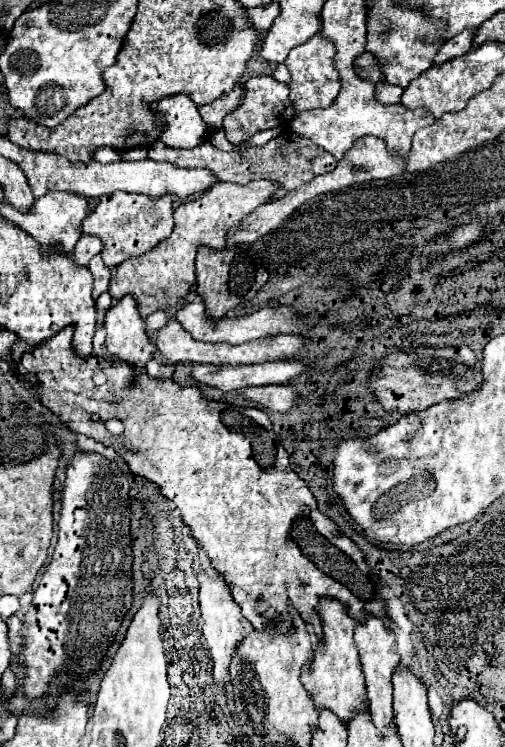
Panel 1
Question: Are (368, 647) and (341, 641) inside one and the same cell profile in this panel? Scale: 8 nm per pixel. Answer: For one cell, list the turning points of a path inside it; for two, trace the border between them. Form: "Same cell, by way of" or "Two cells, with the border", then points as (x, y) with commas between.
Two cells, with the border (357, 621), (353, 639), (356, 648), (359, 652), (361, 669), (364, 673), (366, 692), (369, 702), (368, 706)

